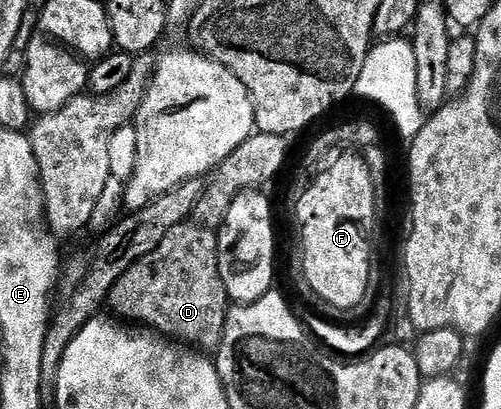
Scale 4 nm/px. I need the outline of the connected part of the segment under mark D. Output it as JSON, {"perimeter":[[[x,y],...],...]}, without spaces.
{"perimeter":[[[186,224],[171,227],[171,231],[163,235],[163,243],[159,243],[155,251],[143,255],[143,259],[127,267],[115,287],[111,287],[107,303],[114,310],[111,311],[122,320],[137,322],[172,340],[196,345],[200,350],[213,351],[221,344],[230,302],[219,275],[217,233],[202,228],[195,229],[195,232],[187,230]]]}

